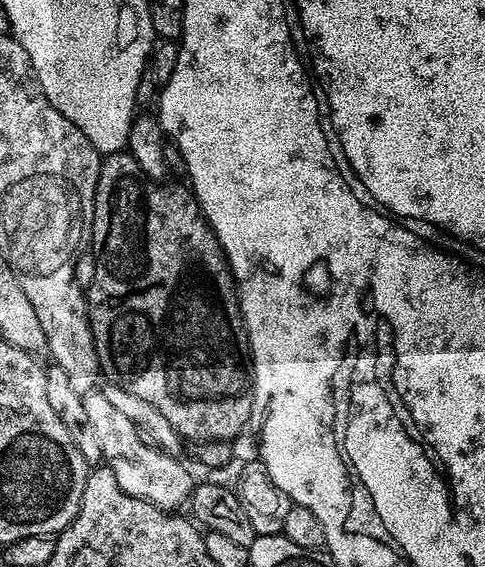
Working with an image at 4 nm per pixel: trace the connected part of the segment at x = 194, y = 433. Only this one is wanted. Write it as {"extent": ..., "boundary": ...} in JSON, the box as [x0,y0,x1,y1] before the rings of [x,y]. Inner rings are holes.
{"extent":[87,151,255,442],"boundary":[[[128,151],[111,152],[102,159],[99,170],[99,182],[95,190],[93,203],[93,231],[91,248],[97,258],[95,278],[87,290],[87,307],[89,325],[93,331],[93,341],[101,370],[112,383],[123,390],[135,394],[135,398],[144,398],[151,406],[156,406],[163,413],[163,418],[175,426],[175,430],[186,441],[196,442],[233,442],[233,439],[244,430],[253,416],[255,401],[253,399],[253,374],[249,354],[249,335],[245,329],[245,320],[241,317],[241,304],[237,301],[237,285],[233,283],[233,272],[225,257],[217,235],[206,222],[197,197],[188,187],[180,188],[170,182],[154,182],[141,173],[139,162],[130,156]]]}

